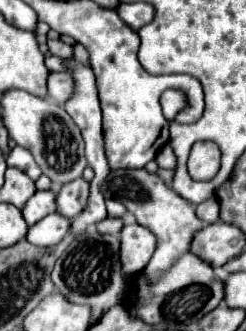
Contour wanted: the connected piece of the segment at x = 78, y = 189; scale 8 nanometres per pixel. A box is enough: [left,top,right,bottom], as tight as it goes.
[56,177,88,219]

